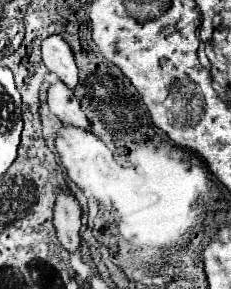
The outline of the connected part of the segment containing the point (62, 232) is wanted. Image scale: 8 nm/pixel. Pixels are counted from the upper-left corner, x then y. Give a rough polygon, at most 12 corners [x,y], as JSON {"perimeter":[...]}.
{"perimeter":[[58,188],[54,228],[68,252],[80,250],[80,202]]}

